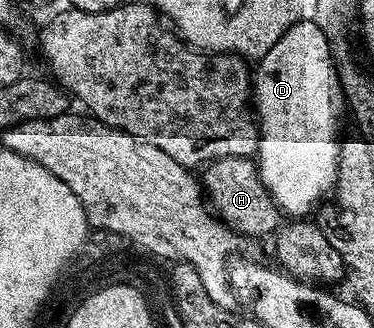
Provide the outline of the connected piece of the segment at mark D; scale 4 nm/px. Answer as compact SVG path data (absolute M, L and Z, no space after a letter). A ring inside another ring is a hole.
M302 20L293 26L289 26L289 30L285 30L285 34L281 34L281 38L277 38L277 42L273 42L271 49L265 55L258 57L256 64L259 65L254 65L253 68L253 112L259 125L259 151L257 153L259 177L264 186L267 187L267 193L275 199L275 204L280 213L287 215L288 212L288 217L291 218L310 217L332 195L337 178L337 166L339 165L339 145L341 143L339 127L343 124L343 112L345 116L343 85L340 84L339 74L335 71L331 43L325 38L325 34L314 20Z

